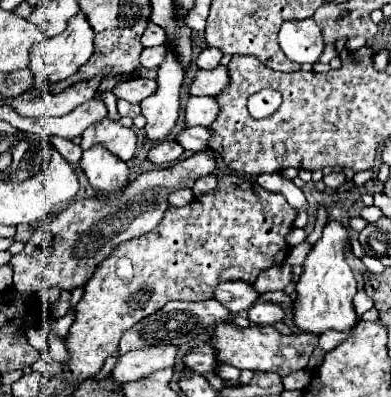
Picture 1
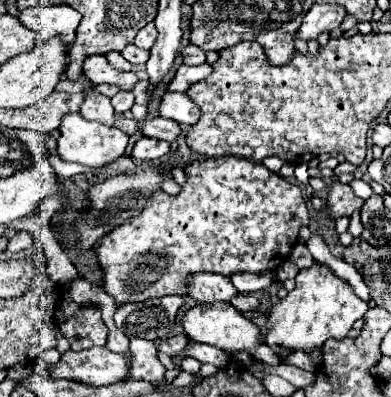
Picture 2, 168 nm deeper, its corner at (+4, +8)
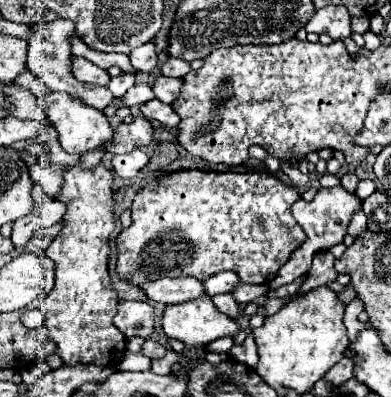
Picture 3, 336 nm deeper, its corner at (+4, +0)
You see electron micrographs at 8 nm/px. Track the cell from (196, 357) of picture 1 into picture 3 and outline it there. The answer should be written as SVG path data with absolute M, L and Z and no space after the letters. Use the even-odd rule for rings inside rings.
M145 340L145 344L143 344L141 352L143 352L147 358L163 358L163 356L165 356L165 352L167 352L167 348L165 348L165 346L161 346L159 342Z

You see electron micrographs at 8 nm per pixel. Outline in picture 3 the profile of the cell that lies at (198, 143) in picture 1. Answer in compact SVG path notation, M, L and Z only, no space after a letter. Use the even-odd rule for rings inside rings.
M135 118L131 124L119 124L113 128L113 138L105 146L113 154L125 154L133 148L141 148L153 140L153 126L145 118Z

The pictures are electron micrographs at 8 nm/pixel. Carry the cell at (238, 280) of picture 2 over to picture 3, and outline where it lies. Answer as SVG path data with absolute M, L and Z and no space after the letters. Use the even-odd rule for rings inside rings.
M219 272L219 274L203 280L205 292L207 292L209 296L223 294L223 292L231 292L237 284L239 284L239 280L237 280L237 276L233 276L233 272Z

